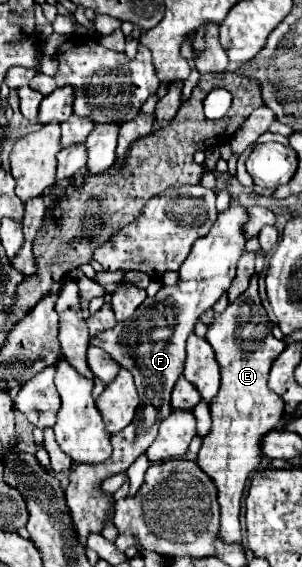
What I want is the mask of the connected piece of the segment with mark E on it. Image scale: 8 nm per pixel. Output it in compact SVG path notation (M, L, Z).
M242 294L238 300L246 304L230 304L226 312L216 316L212 326L207 328L206 340L214 348L222 382L218 396L208 404L212 428L202 440L196 460L196 464L216 484L220 500L220 540L228 544L242 542L238 522L240 500L250 472L254 472L264 458L262 438L268 432L274 432L278 426L280 430L284 428L284 402L268 388L268 372L276 356L286 348L286 342L274 338L272 322L260 304L260 296L256 296L256 300L244 300Z

